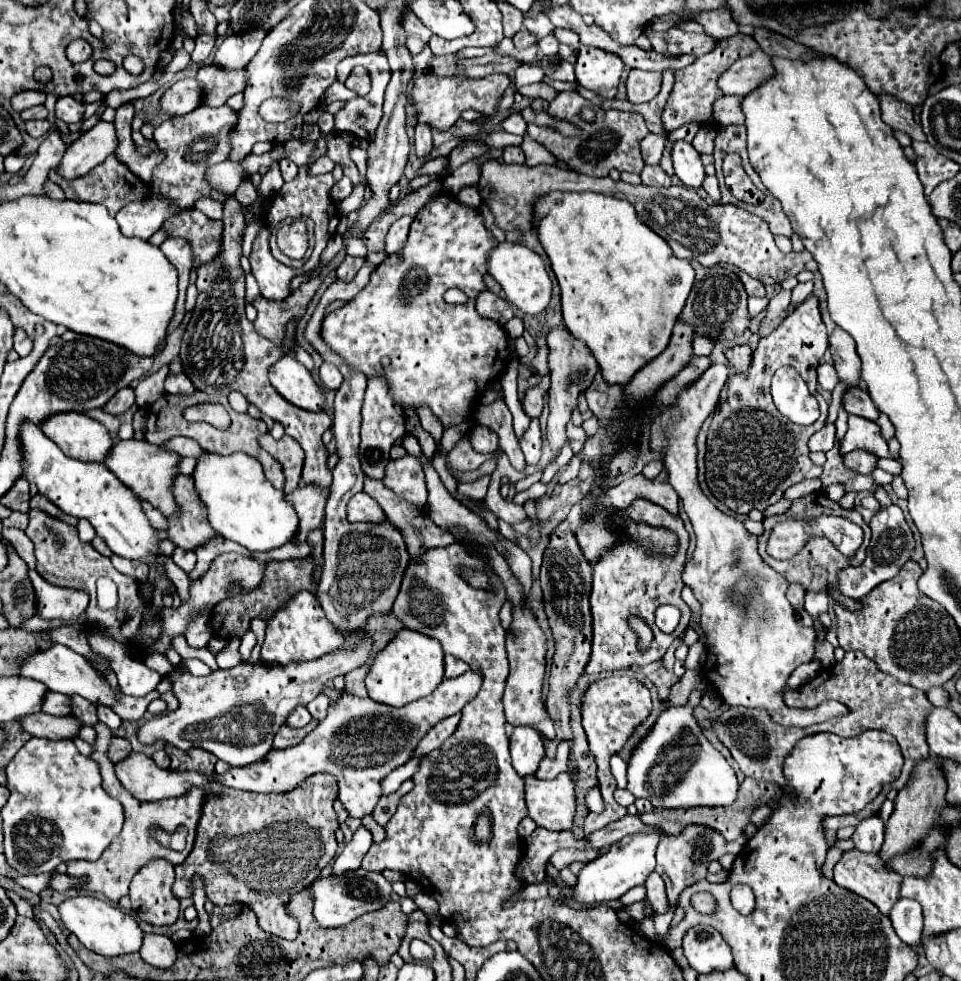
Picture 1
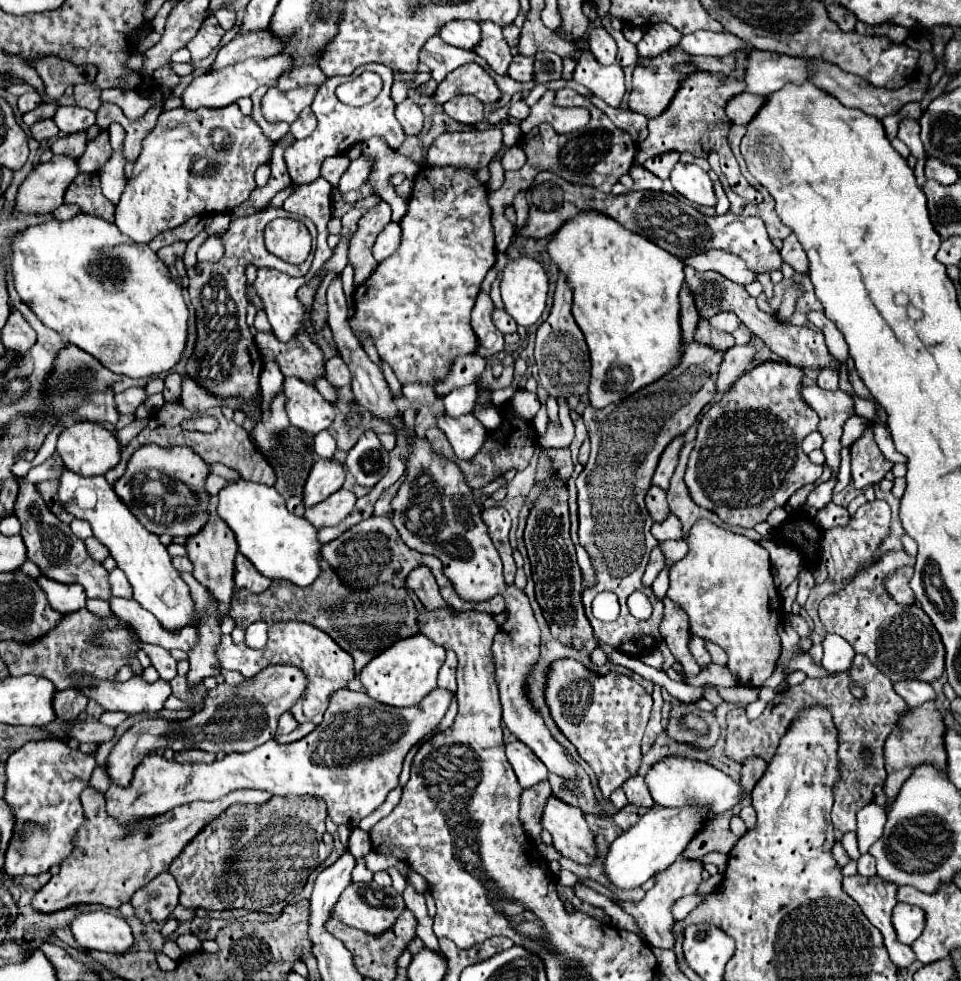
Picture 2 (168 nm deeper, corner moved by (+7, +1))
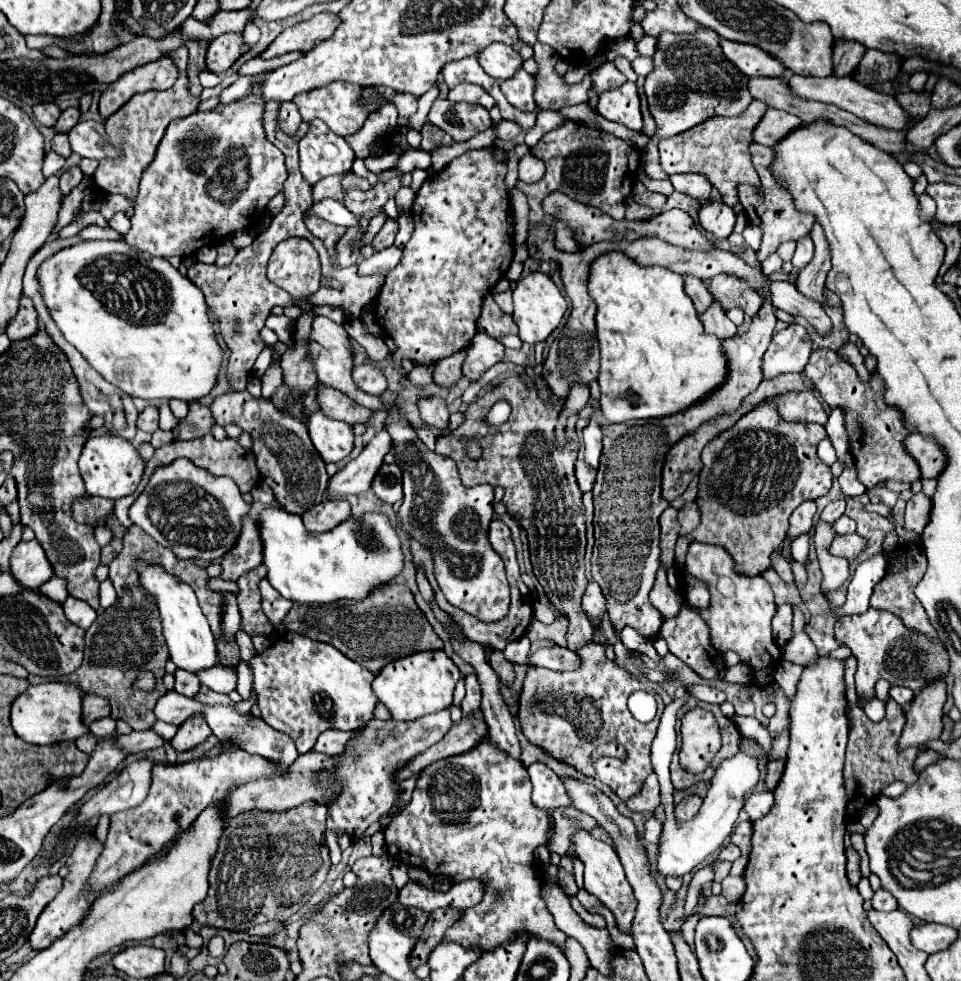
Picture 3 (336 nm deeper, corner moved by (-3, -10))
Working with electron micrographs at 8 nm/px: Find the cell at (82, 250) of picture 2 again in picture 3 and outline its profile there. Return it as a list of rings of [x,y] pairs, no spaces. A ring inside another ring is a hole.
[[[123,239],[121,241],[83,241],[75,247],[69,247],[69,249],[55,253],[51,259],[47,259],[39,269],[39,283],[41,283],[45,305],[51,313],[51,317],[55,319],[55,323],[59,325],[61,333],[65,335],[65,339],[83,353],[87,363],[105,381],[117,385],[127,395],[139,397],[139,399],[179,399],[179,401],[185,401],[189,405],[189,403],[195,403],[195,401],[203,399],[205,395],[209,395],[211,389],[217,385],[217,377],[219,377],[219,369],[221,369],[221,361],[223,361],[223,349],[217,343],[213,323],[207,315],[209,307],[207,307],[199,287],[195,287],[187,277],[183,277],[179,271],[175,271],[175,267],[167,259],[143,255],[135,247],[127,245]]]

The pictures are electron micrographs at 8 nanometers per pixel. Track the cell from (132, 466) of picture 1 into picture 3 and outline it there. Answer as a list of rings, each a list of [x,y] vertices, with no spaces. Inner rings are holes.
[[[177,459],[169,467],[159,467],[147,489],[129,509],[129,517],[159,545],[169,547],[177,559],[221,559],[235,547],[241,531],[241,521],[251,505],[243,501],[239,487],[233,479],[215,477],[207,471]]]

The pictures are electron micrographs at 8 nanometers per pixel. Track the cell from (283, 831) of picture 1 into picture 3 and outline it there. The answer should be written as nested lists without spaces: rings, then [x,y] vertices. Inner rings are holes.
[[[303,803],[295,809],[269,813],[269,811],[247,811],[233,817],[219,841],[219,851],[213,857],[209,873],[209,893],[203,903],[195,905],[193,917],[205,927],[245,931],[265,921],[287,921],[297,913],[309,897],[323,885],[325,875],[331,867],[329,849],[323,839],[327,827],[327,807],[319,803]]]

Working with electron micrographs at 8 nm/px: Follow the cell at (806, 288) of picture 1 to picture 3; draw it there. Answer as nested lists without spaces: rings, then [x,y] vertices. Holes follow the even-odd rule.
[[[803,237],[797,241],[797,251],[793,255],[793,265],[795,269],[801,269],[805,267],[813,257],[813,241],[809,237]]]

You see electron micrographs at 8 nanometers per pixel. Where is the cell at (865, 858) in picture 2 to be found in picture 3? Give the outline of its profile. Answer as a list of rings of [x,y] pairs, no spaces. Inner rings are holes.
[[[885,889],[875,891],[875,895],[871,899],[871,905],[873,905],[873,909],[879,909],[879,911],[893,911],[893,909],[897,909],[895,897],[891,893],[887,893]]]

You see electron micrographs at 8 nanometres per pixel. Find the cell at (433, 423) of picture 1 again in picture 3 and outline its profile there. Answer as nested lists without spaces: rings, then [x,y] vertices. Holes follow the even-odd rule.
[[[433,363],[431,365],[415,365],[415,369],[409,373],[409,381],[415,383],[417,387],[423,387],[423,385],[429,385],[433,379]]]

